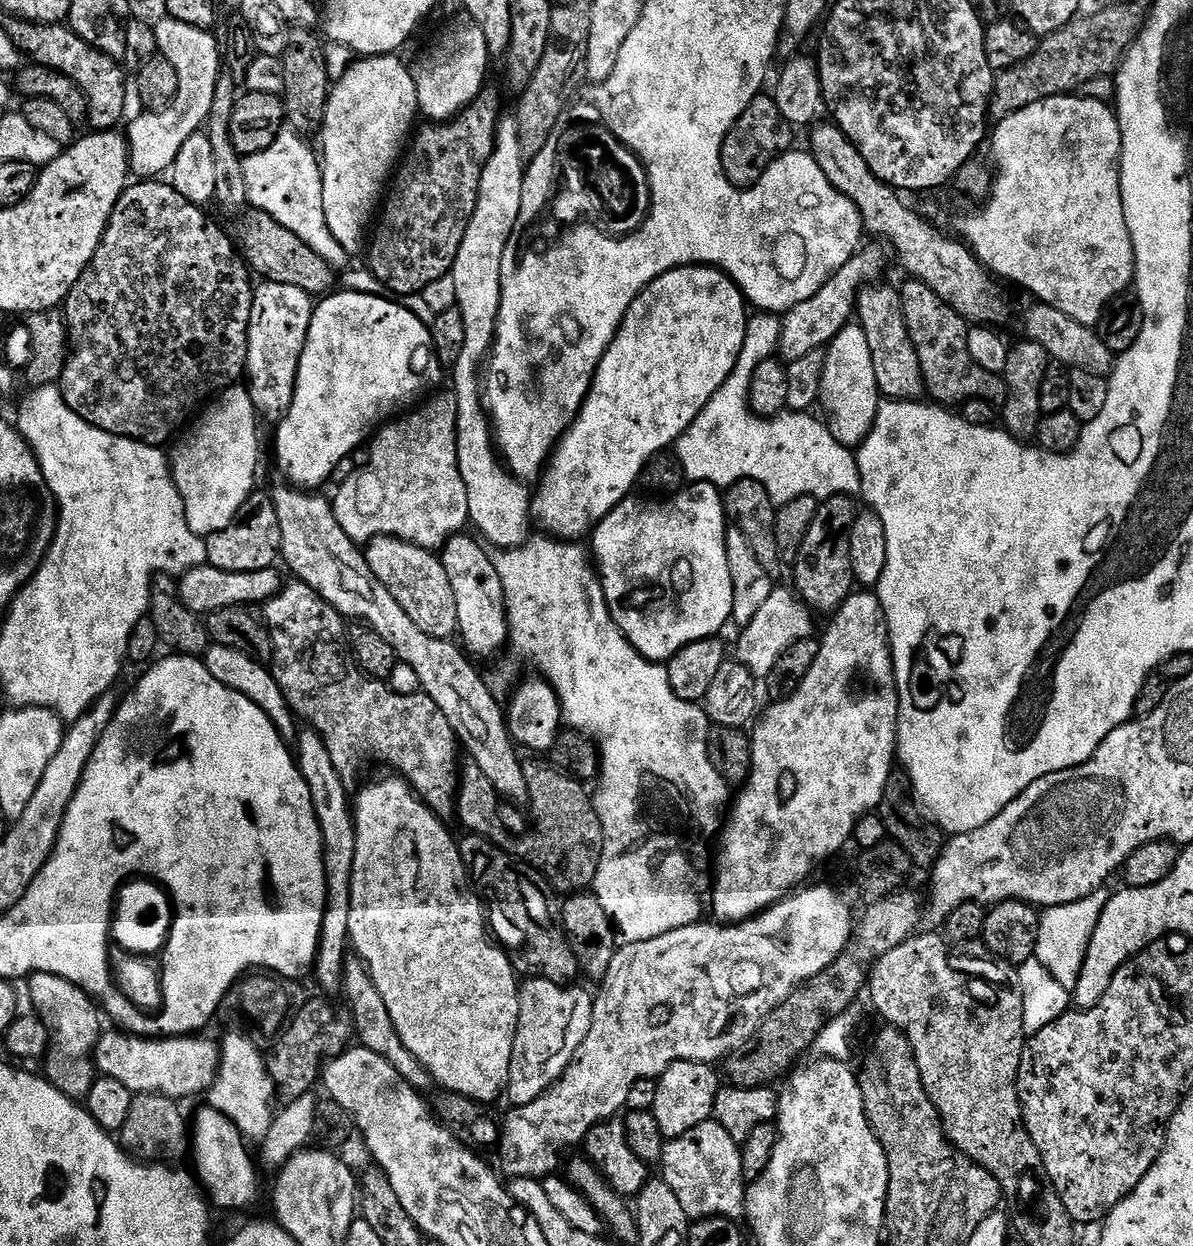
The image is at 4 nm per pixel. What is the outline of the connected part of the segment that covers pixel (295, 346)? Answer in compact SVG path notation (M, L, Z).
M271 282L261 283L252 297L252 313L248 323L248 366L246 387L252 396L257 413L269 416L272 422L290 410L298 362L306 346L306 334L310 330L314 300L306 290Z

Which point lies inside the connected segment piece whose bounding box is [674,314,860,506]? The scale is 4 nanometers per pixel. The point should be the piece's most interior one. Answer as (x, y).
(728, 442)

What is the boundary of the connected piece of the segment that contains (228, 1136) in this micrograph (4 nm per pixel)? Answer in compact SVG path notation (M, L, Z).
M204 1106L196 1120L194 1116L194 1131L190 1136L190 1148L194 1156L196 1152L194 1172L210 1196L212 1191L213 1203L216 1202L222 1208L248 1208L260 1192L260 1176L256 1173L256 1164L247 1146L246 1138L238 1126L234 1126L230 1118L216 1112L211 1106Z

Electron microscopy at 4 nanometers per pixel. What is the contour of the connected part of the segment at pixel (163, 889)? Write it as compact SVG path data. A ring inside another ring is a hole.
M132 869L116 881L112 896L108 901L108 920L105 929L105 963L114 968L124 960L124 956L144 956L144 952L156 952L156 948L168 948L172 944L172 936L176 936L176 923L180 920L180 900L176 900L176 888L164 880L164 876L156 876L156 872L148 869Z

